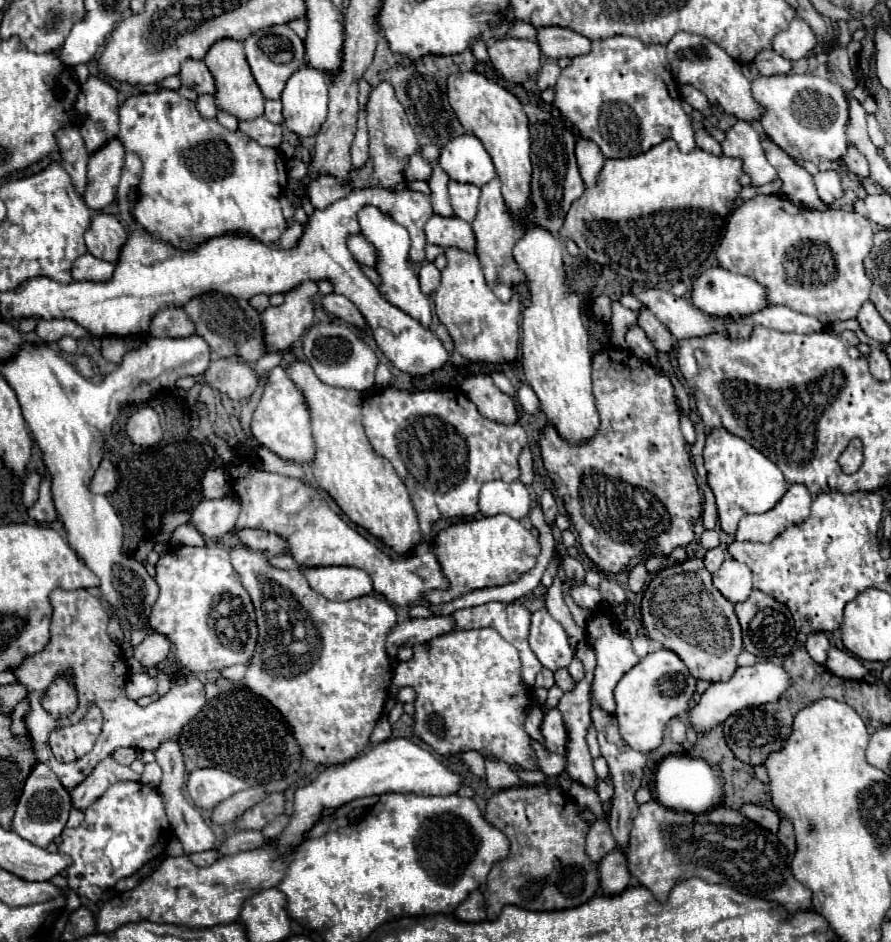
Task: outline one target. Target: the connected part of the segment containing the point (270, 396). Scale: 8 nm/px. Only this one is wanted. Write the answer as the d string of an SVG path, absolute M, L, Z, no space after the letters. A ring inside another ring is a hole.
M274 367L270 371L270 379L266 381L264 393L258 401L258 409L254 411L254 435L262 447L270 449L286 463L310 463L316 457L310 409L306 405L304 393L294 385L282 367Z

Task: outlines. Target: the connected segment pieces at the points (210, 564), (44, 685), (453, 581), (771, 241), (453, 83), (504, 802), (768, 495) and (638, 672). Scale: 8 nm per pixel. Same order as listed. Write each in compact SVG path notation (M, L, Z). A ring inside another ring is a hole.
M208 543L206 547L178 547L164 557L160 557L156 565L156 583L160 587L160 595L150 613L150 625L166 635L176 645L176 661L188 671L216 671L230 665L248 665L254 649L256 649L256 617L252 601L246 589L240 583L240 575L232 567L230 551L222 545Z
M54 589L50 593L50 605L52 605L52 621L50 621L50 641L44 647L42 653L34 653L34 657L26 657L18 669L12 669L16 681L26 687L30 711L24 715L26 729L34 743L34 753L40 761L46 761L50 769L54 769L56 777L62 781L64 789L74 789L78 783L82 783L92 769L98 765L98 761L106 759L114 749L118 747L134 747L140 751L154 751L160 741L164 739L176 739L182 727L200 713L200 709L206 705L204 697L204 683L200 683L194 675L186 675L182 681L174 679L170 683L170 691L162 695L160 699L152 701L146 707L140 707L138 703L130 701L126 697L126 677L128 677L128 665L122 657L120 645L110 639L106 627L108 627L108 615L94 595L90 595L86 589ZM72 669L76 687L78 687L78 699L80 709L77 709L75 721L81 720L90 703L96 703L104 715L102 733L94 745L94 749L84 755L82 759L74 763L56 763L54 755L48 749L48 735L58 729L71 724L72 719L52 719L50 713L46 713L40 705L42 693L48 689L48 683L60 673Z
M494 515L450 525L434 537L434 553L450 581L450 587L446 591L428 591L426 599L430 605L448 603L476 589L500 587L518 581L536 565L540 543L520 521L506 515Z
M756 195L730 215L716 258L720 267L764 285L768 289L768 303L790 307L798 313L820 319L824 325L832 325L856 317L858 309L870 295L872 281L864 273L864 259L872 249L872 235L870 221L858 213L802 209L778 195Z
M454 73L448 77L448 101L466 131L472 131L490 153L502 179L502 195L514 215L520 215L530 197L530 131L528 117L516 95L480 73Z
M534 785L534 787L516 787L498 791L488 799L484 817L490 825L500 829L510 841L508 857L496 861L488 875L484 899L490 921L494 921L506 905L516 905L526 911L558 911L578 907L594 897L594 893L598 891L598 865L592 863L584 851L584 839L590 825L580 819L580 807L558 785L554 785L552 789Z
M722 427L712 429L706 437L704 465L708 469L710 489L714 491L714 497L716 497L722 531L726 531L730 537L734 537L738 521L744 515L766 513L788 491L788 481L784 479L784 475L776 467L776 463L772 463L766 455L762 455L758 449L754 449L748 441L732 435L730 431L726 431Z
M658 649L646 655L632 667L616 685L616 719L622 739L636 751L650 753L662 745L662 731L666 723L688 711L688 703L696 693L696 679L690 675L684 661L670 649Z

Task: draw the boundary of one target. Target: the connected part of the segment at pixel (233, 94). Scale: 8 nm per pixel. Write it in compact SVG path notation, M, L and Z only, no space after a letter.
M220 39L216 41L206 57L204 63L208 65L210 73L216 79L216 103L222 111L228 111L232 115L236 115L238 119L256 119L264 113L264 97L262 91L258 89L258 83L254 81L254 75L250 73L250 65L246 65L246 53L242 49L242 41L234 41L234 39Z

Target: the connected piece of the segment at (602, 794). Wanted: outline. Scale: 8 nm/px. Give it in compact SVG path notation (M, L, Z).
M598 781L598 787L596 787L596 793L600 797L600 801L610 801L614 797L614 787L610 781Z

